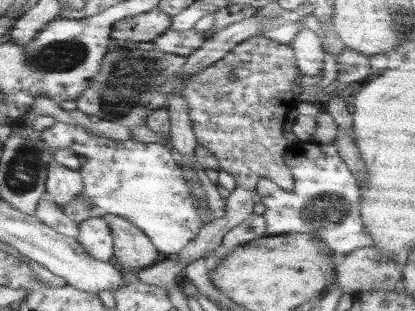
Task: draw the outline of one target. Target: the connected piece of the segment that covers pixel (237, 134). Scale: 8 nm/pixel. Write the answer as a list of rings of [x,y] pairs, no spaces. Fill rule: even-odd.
[[[256,35],[249,37],[234,45],[222,59],[214,64],[200,69],[198,73],[188,75],[182,81],[182,98],[188,104],[188,116],[191,119],[192,132],[196,144],[208,150],[218,162],[220,170],[225,171],[235,180],[235,189],[225,199],[225,210],[222,217],[212,218],[206,224],[202,224],[196,235],[176,253],[173,258],[177,263],[185,267],[187,264],[202,258],[204,253],[218,247],[222,235],[244,219],[252,215],[252,206],[255,200],[255,186],[260,179],[268,179],[283,191],[292,189],[293,178],[287,166],[283,163],[283,156],[289,142],[283,137],[282,123],[286,115],[295,107],[296,101],[292,99],[290,87],[296,85],[296,67],[292,48],[275,41]]]

